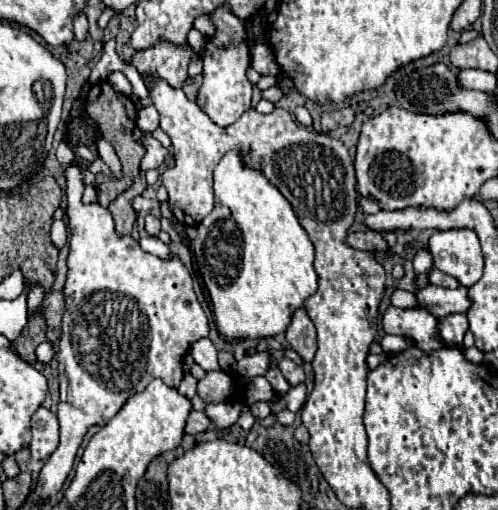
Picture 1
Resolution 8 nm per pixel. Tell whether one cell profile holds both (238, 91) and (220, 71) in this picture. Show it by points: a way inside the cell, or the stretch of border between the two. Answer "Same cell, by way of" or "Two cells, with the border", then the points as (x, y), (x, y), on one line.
Same cell, by way of (223, 88)

